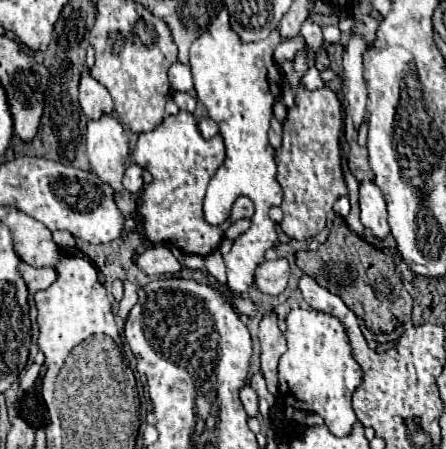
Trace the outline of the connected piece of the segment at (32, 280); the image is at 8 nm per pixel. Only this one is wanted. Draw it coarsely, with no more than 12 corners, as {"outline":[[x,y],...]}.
{"outline":[[21,263],[31,293],[47,289],[57,279],[51,267]]}

